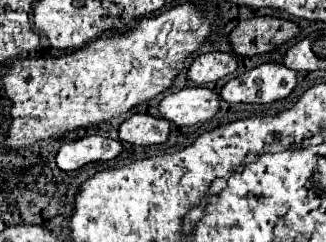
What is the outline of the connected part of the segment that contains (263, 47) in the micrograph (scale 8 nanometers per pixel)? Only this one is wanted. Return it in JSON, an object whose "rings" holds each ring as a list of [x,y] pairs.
{"rings":[[[256,16],[242,20],[228,34],[228,40],[236,54],[256,56],[270,52],[276,46],[292,40],[298,32],[300,32],[298,26],[290,20],[282,20],[274,16]]]}

